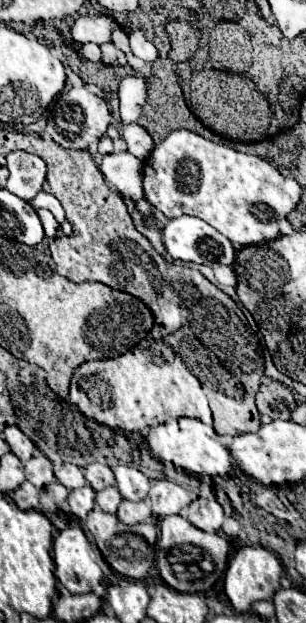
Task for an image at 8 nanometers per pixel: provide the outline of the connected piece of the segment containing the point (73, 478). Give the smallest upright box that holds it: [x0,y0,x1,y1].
[55,463,87,489]

